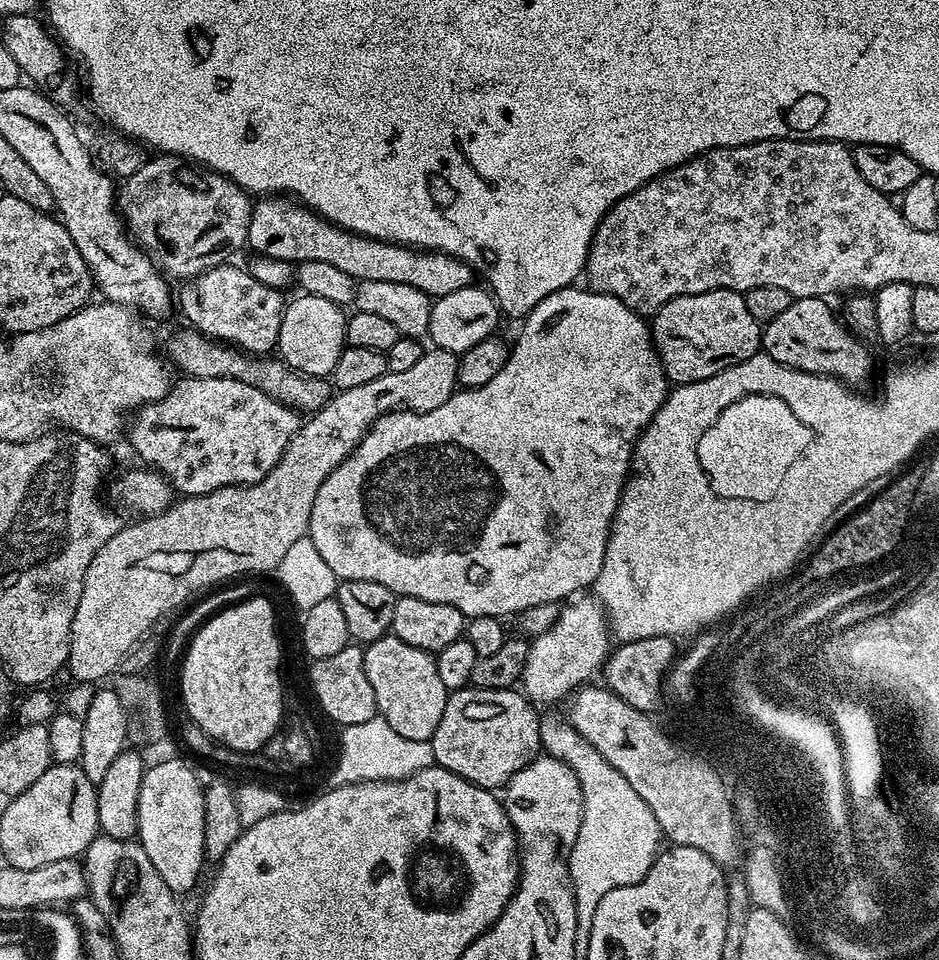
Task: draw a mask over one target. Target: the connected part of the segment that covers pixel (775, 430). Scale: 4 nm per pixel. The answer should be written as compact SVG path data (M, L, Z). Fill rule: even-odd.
M756 388L738 394L720 412L710 414L710 424L702 432L700 456L716 490L754 498L766 498L774 490L788 490L790 448L778 444L782 442L782 432L790 428L786 424L802 424L794 416L792 404L770 390L756 392Z

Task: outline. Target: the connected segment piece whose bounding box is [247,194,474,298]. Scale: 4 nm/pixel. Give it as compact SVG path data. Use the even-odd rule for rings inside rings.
M268 194L253 203L247 247L252 248L253 253L268 255L270 258L293 262L330 262L330 266L338 266L347 276L358 282L406 282L434 298L469 287L473 283L472 276L474 277L472 265L465 264L456 256L360 236L357 232L332 224L301 201L284 194Z

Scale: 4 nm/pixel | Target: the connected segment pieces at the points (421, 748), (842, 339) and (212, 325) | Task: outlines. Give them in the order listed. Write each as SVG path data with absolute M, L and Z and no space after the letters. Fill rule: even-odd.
M374 719L361 724L350 724L340 736L340 757L336 760L336 769L332 772L333 785L361 784L371 780L404 780L423 768L436 764L434 750L427 740L414 742L414 738L402 738L390 726L390 722Z
M801 296L799 298L793 299L792 304L790 306L786 306L786 310L782 310L782 314L778 314L778 318L774 318L770 321L769 324L763 325L762 328L762 352L763 355L769 356L774 360L774 362L778 362L779 364L784 364L787 368L797 368L799 372L809 372L810 374L818 374L819 376L834 376L838 380L843 380L847 382L849 385L857 386L856 384L860 384L864 379L867 378L868 375L872 372L872 356L868 353L869 345L865 343L865 341L861 340L860 337L853 334L853 332L848 329L848 325L844 323L843 319L838 315L837 309L836 312L831 308L829 301L827 299L818 297L818 296Z
M225 262L217 268L185 280L178 288L178 312L189 320L195 331L219 338L242 352L268 354L276 348L278 330L282 330L282 314L286 303L281 289L271 288L252 278L247 267L235 268Z

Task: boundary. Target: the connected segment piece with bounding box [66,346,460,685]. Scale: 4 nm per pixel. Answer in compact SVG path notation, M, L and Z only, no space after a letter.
M432 346L425 350L422 358L418 358L418 363L410 370L387 372L382 374L382 378L374 378L374 382L339 389L332 399L301 423L294 438L290 438L282 458L274 470L266 474L266 478L253 484L219 488L210 494L185 496L157 516L137 519L137 524L125 523L118 534L114 534L114 538L110 538L110 542L106 542L106 546L94 554L86 570L86 578L82 582L82 598L72 623L72 649L66 665L66 672L71 679L92 685L107 681L121 667L125 653L143 640L149 631L147 628L171 608L179 609L187 605L197 594L219 585L216 584L219 580L228 580L243 572L271 573L275 570L286 555L286 550L290 550L298 538L308 535L310 510L314 510L318 486L322 486L329 474L356 449L374 421L397 410L438 410L438 406L442 406L442 402L446 402L458 390L459 364L457 353Z

